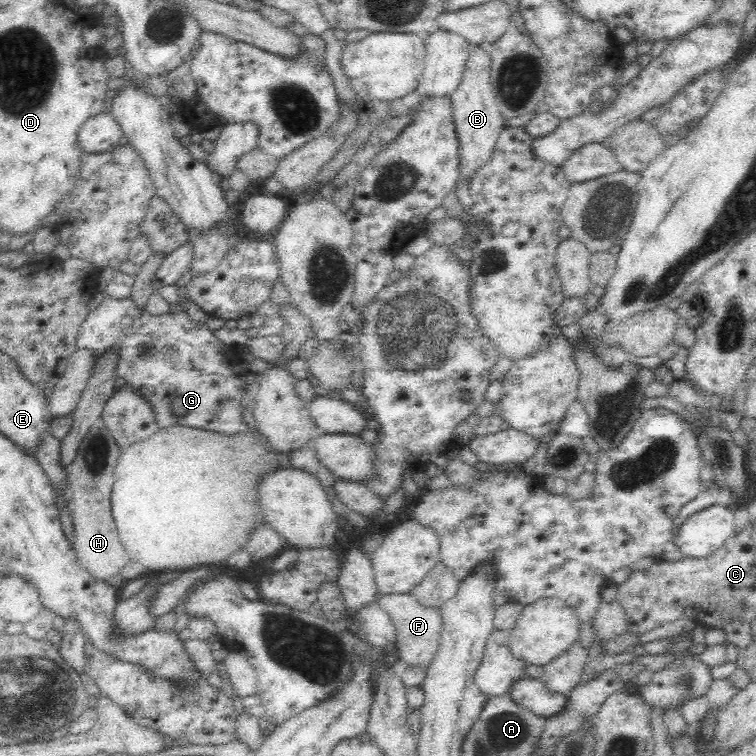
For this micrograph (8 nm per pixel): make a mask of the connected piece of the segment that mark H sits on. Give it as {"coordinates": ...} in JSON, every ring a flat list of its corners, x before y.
{"coordinates":[[101,420,88,429,78,447,76,458,66,469,69,473,69,489,73,494,69,502,75,528,73,550,81,567,101,583,107,583,112,577,120,574,130,560,122,547,110,502,112,484,116,482,114,468,118,464,120,452,116,439]]}

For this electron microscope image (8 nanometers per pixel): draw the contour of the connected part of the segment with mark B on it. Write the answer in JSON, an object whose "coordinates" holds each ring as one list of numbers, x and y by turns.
{"coordinates":[[472,44,470,56,465,63,460,86,452,92,453,119,459,144,459,179,470,180,492,158,493,148,506,121,499,112,496,98,490,84,491,57,486,50]]}

